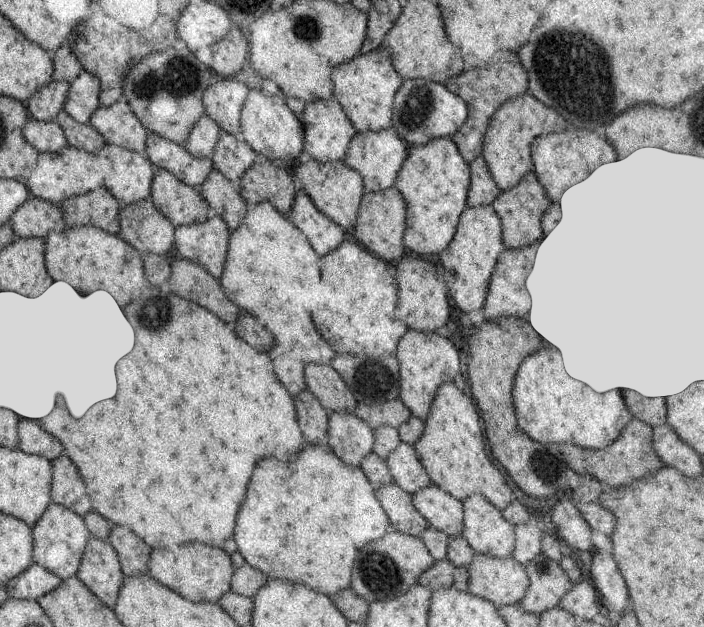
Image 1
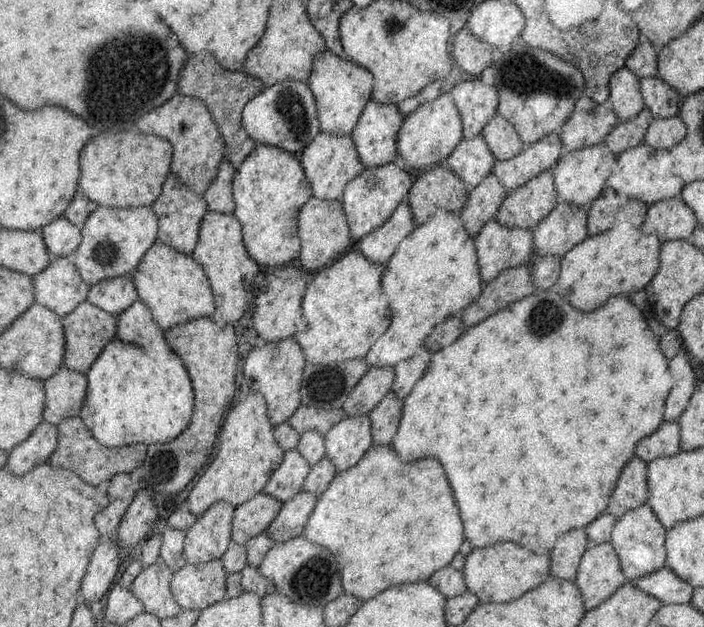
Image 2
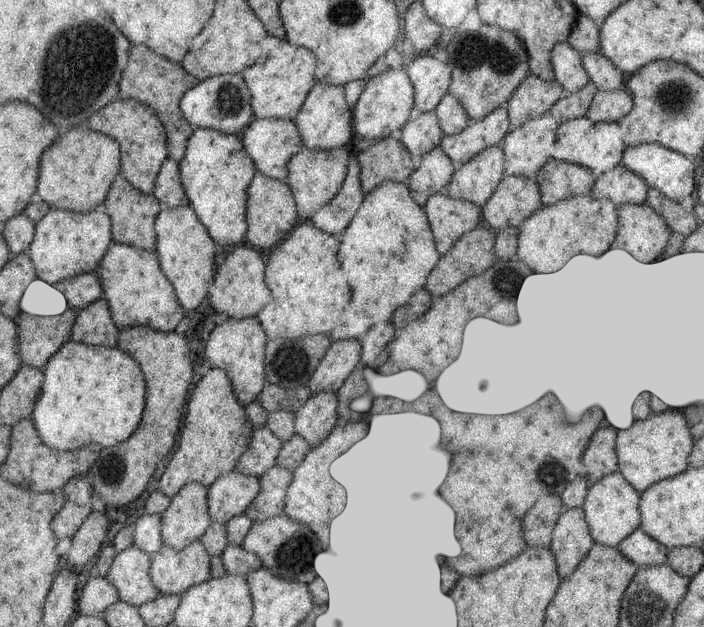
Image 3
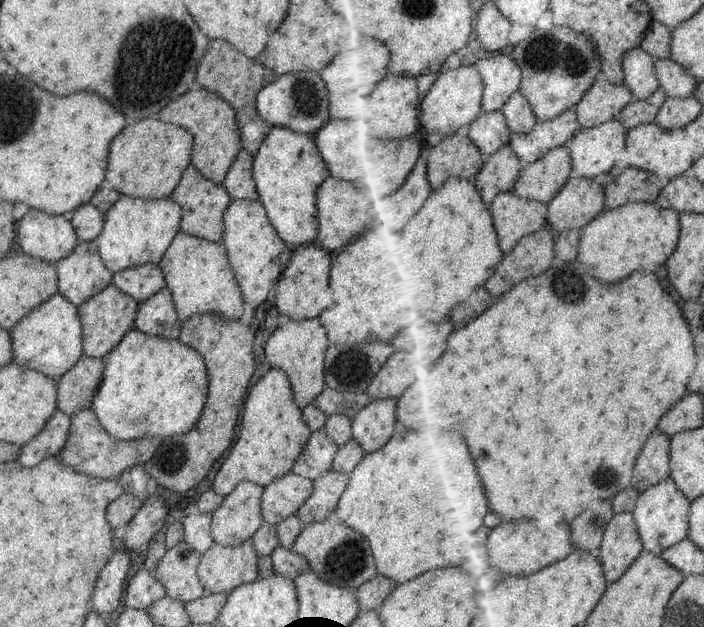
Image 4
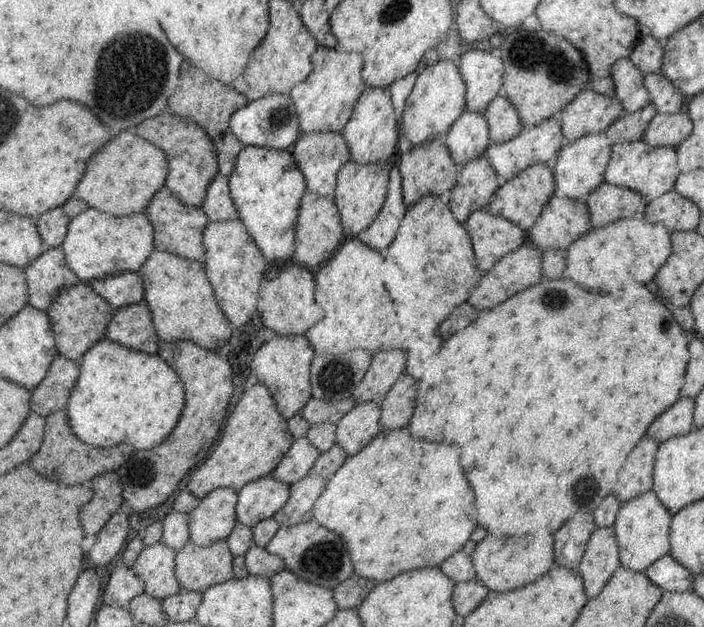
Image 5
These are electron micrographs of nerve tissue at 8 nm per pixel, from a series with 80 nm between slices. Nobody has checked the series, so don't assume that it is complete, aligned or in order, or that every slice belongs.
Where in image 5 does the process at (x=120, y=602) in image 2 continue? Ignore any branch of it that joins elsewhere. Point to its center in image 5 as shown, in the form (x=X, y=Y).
(x=124, y=584)

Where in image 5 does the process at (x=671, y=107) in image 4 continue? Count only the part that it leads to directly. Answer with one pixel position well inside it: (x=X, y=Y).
(x=663, y=130)

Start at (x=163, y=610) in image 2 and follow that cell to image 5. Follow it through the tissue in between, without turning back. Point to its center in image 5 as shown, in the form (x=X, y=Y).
(x=156, y=565)

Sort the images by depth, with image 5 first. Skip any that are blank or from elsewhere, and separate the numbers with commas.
5, 3, 4, 1, 2

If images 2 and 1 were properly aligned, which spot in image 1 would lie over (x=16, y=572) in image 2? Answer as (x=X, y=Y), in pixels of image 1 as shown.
(x=693, y=571)

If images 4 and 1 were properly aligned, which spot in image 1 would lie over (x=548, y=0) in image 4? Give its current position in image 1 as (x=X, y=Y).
(x=174, y=21)

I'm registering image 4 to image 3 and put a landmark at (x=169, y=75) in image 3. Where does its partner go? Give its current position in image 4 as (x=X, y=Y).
(x=244, y=71)

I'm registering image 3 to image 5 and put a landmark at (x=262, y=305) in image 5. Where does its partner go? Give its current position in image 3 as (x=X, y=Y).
(x=211, y=288)

